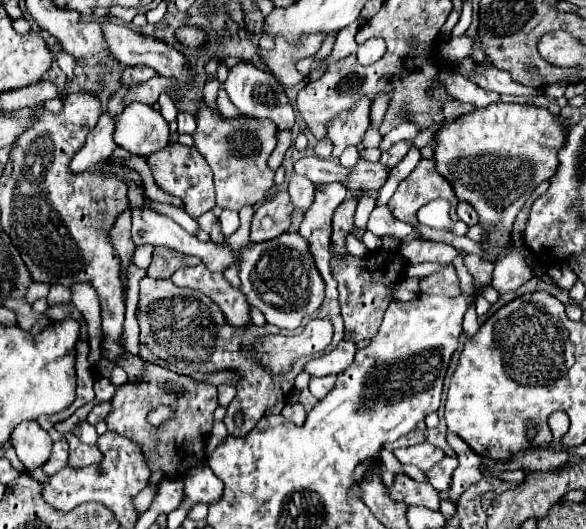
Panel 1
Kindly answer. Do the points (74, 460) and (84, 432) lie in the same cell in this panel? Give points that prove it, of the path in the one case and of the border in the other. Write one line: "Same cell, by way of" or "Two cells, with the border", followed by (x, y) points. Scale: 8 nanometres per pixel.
Two cells, with the border (72, 433), (79, 441), (81, 441), (81, 443), (96, 445)

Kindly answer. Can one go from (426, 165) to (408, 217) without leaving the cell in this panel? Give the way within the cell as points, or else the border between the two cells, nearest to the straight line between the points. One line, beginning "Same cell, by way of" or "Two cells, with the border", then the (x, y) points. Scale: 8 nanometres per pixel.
Same cell, by way of (407, 206)

